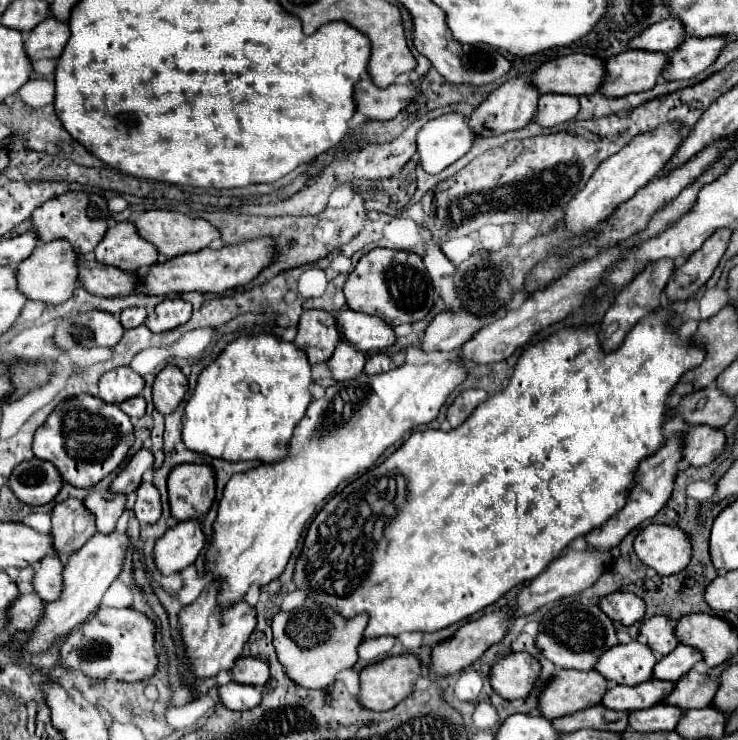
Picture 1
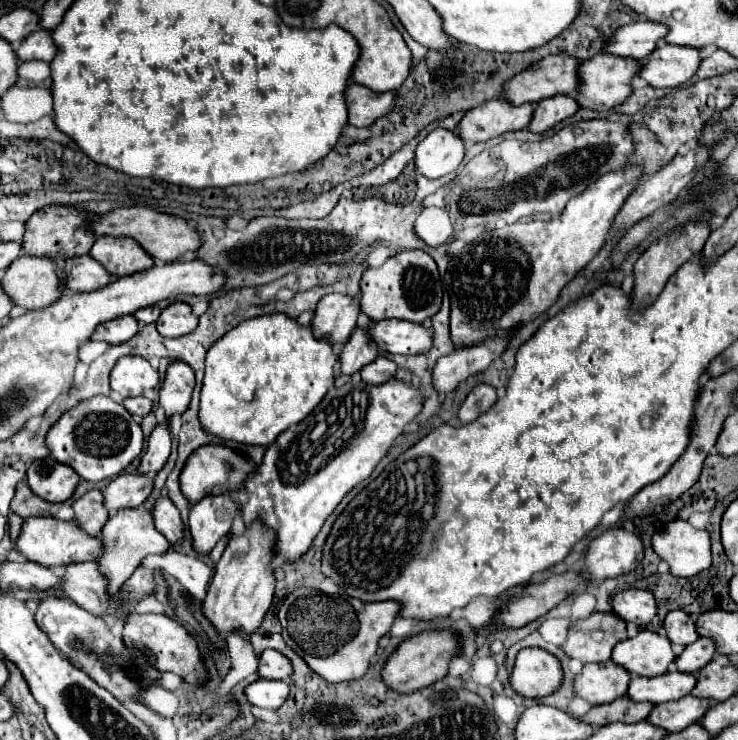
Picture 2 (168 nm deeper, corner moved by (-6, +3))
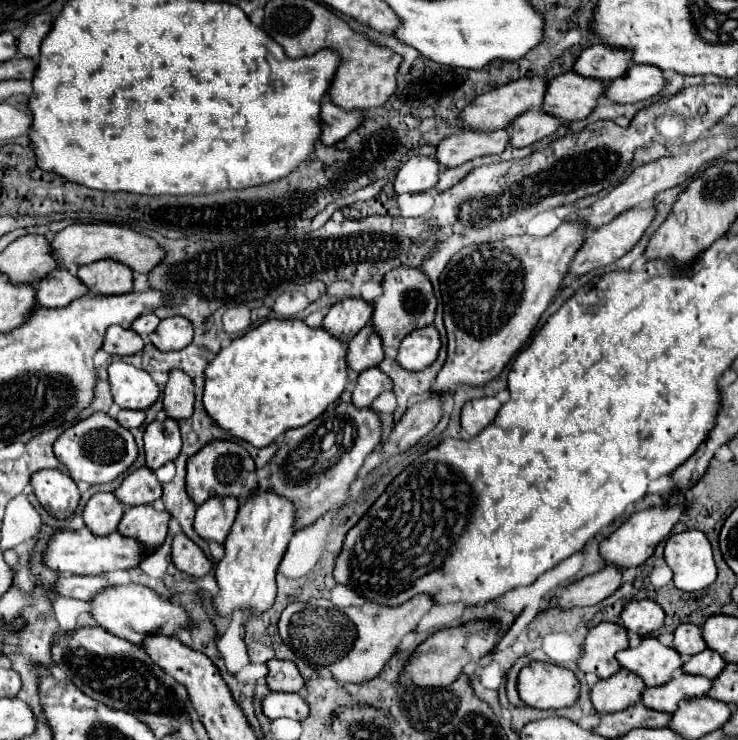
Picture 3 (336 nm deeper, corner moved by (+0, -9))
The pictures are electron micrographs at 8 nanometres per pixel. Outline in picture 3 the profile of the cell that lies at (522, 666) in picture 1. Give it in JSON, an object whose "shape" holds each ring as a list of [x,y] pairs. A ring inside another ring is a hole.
{"shape":[[[531,662],[519,672],[519,698],[533,708],[565,708],[579,694],[579,680],[571,670],[549,662]]]}

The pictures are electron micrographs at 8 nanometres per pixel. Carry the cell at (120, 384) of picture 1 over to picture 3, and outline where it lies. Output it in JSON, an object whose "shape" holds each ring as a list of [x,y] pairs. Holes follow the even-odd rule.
{"shape":[[[125,362],[109,364],[109,386],[115,404],[127,410],[145,410],[159,396],[159,388],[149,372]]]}

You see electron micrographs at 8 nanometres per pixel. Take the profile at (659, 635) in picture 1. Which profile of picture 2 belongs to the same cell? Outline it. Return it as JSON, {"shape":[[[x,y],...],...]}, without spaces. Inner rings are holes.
{"shape":[[[673,610],[667,614],[665,618],[665,630],[667,630],[667,638],[675,644],[693,644],[699,634],[695,628],[695,622],[687,616],[687,612],[683,610]]]}

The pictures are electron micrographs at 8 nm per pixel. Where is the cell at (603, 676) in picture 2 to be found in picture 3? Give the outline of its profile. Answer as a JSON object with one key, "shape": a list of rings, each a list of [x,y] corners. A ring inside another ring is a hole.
{"shape":[[[621,668],[615,676],[593,684],[589,688],[589,696],[591,696],[593,708],[599,714],[619,712],[619,710],[633,706],[639,700],[643,688],[645,688],[645,684],[639,676]]]}

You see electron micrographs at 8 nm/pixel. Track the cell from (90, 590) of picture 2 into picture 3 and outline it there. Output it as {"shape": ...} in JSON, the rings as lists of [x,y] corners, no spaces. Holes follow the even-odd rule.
{"shape":[[[139,584],[103,588],[89,600],[89,606],[91,606],[89,614],[95,618],[95,622],[99,626],[103,626],[107,632],[111,632],[119,638],[125,638],[133,644],[141,644],[145,636],[159,634],[159,632],[163,632],[165,636],[173,636],[175,628],[189,626],[187,614],[181,606],[177,606],[169,600],[161,600],[151,588],[139,586]]]}

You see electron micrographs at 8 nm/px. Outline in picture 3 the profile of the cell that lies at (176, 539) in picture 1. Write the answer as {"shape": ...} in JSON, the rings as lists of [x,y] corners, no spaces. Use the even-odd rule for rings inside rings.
{"shape":[[[209,498],[197,508],[193,528],[205,542],[223,544],[225,536],[237,514],[237,500],[233,498]]]}

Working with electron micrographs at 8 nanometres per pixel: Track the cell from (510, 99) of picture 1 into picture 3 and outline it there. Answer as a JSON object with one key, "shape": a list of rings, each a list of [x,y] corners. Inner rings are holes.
{"shape":[[[465,128],[459,134],[453,134],[441,140],[435,156],[443,168],[455,168],[477,156],[501,154],[507,144],[509,144],[507,130],[483,132],[483,130]]]}

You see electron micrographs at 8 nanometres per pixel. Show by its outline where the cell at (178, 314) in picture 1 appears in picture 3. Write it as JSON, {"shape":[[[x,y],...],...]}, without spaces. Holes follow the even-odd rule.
{"shape":[[[165,318],[159,322],[157,330],[149,336],[153,346],[161,352],[183,350],[193,340],[193,326],[185,318]]]}

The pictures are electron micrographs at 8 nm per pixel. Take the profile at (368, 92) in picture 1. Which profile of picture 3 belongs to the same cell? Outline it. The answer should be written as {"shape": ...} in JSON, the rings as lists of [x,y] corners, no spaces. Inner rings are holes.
{"shape":[[[329,98],[321,104],[321,122],[323,122],[323,136],[321,140],[331,146],[347,138],[359,124],[363,122],[363,112],[359,110],[343,110],[341,106],[333,104]]]}

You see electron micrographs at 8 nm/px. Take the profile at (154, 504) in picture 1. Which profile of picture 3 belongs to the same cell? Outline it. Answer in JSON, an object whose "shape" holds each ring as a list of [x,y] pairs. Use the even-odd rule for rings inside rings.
{"shape":[[[183,532],[175,534],[171,540],[171,560],[181,572],[189,576],[205,576],[213,570],[213,564],[205,558],[201,548],[193,544]]]}

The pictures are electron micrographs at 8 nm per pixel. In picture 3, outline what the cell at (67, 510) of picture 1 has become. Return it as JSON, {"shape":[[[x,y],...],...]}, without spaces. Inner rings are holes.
{"shape":[[[95,494],[85,510],[83,510],[83,522],[95,536],[107,536],[115,532],[117,520],[123,516],[123,504],[117,504],[117,498],[109,494]]]}

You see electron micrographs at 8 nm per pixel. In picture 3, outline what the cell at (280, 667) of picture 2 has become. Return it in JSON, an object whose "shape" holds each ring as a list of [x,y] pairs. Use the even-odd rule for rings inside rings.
{"shape":[[[269,660],[267,662],[269,674],[267,674],[267,686],[269,690],[277,692],[301,692],[305,686],[303,676],[299,674],[297,666],[287,660]]]}

